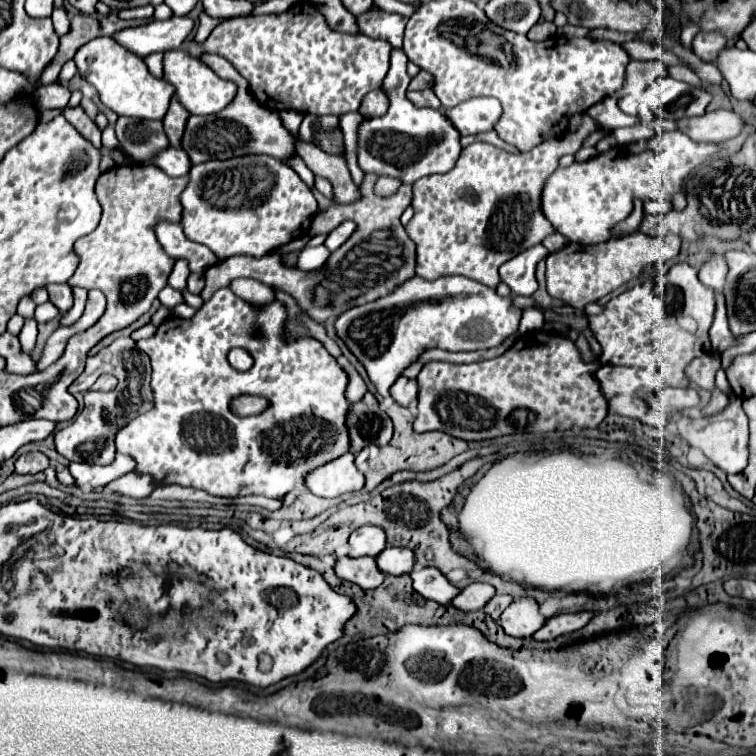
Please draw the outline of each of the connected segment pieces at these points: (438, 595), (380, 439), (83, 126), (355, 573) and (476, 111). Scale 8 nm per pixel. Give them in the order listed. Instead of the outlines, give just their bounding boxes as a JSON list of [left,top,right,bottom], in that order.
[[410,568,460,604],[348,392,394,454],[64,106,102,150],[334,556,386,590],[444,98,502,136]]

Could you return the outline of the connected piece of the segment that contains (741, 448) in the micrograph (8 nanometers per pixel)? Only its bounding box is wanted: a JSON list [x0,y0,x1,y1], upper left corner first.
[688,396,748,474]

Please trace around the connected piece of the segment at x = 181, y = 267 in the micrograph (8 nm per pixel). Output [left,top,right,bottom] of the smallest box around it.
[168,260,190,290]

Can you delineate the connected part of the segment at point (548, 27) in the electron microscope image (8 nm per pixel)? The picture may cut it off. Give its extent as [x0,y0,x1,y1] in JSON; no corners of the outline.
[528,22,556,42]

